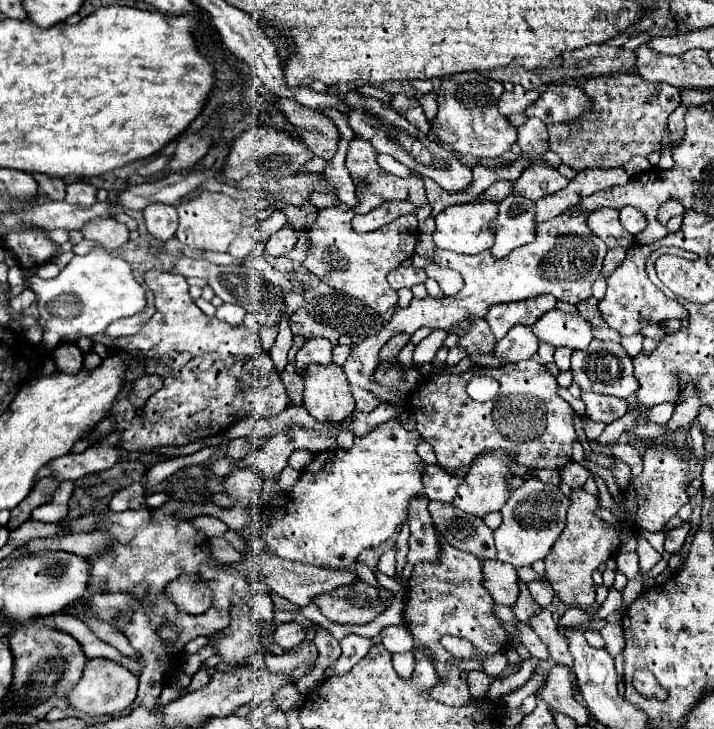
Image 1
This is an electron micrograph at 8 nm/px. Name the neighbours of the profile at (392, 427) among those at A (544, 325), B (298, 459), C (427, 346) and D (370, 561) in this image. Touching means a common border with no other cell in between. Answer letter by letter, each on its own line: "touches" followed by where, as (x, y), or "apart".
A: apart
B: touches (306, 463)
C: apart
D: touches (365, 549)

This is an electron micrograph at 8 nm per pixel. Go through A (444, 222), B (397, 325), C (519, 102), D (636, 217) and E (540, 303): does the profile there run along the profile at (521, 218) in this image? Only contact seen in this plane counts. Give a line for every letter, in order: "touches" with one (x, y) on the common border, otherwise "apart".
A: touches (488, 226)
B: touches (514, 248)
C: apart
D: apart
E: apart

